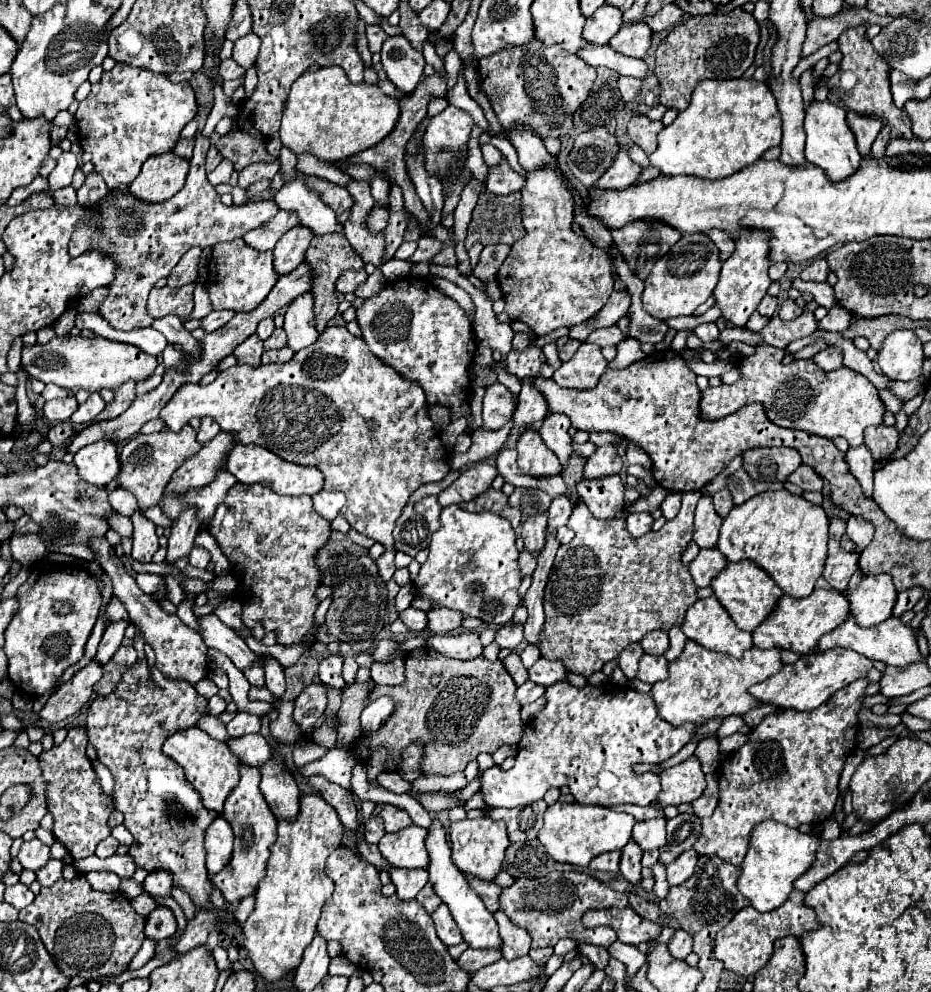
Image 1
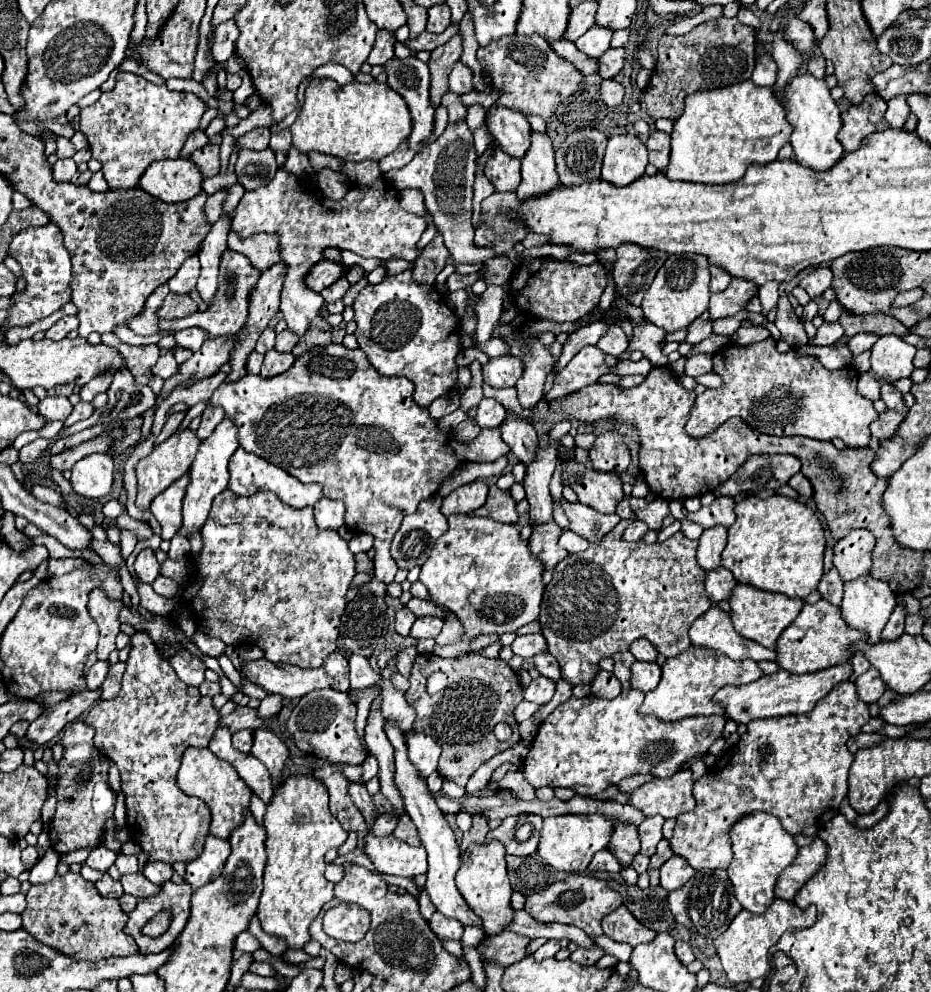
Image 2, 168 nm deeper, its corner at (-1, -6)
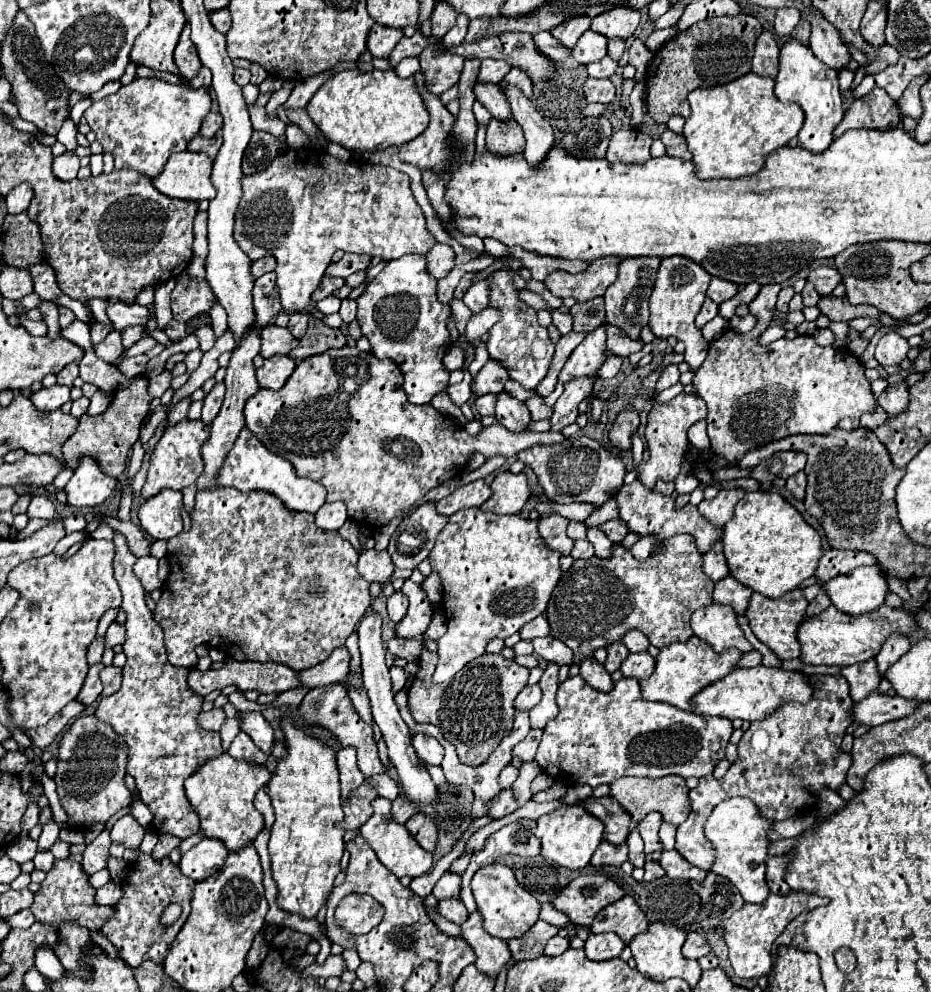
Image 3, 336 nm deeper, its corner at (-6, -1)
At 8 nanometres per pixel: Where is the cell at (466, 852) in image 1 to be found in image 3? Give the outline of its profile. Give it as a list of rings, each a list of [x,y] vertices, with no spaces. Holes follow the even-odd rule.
[[[489,864],[477,870],[477,874],[471,880],[471,888],[475,894],[477,908],[483,914],[485,930],[499,940],[521,938],[539,920],[539,910],[541,910],[539,900],[535,900],[525,888],[521,888],[519,882],[515,880],[513,870],[505,868],[503,864]]]

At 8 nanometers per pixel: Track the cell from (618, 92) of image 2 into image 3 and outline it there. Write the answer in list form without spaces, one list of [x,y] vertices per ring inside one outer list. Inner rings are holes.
[[[587,78],[583,84],[585,100],[587,102],[599,102],[609,104],[615,98],[615,86],[611,80],[599,80],[599,78]]]

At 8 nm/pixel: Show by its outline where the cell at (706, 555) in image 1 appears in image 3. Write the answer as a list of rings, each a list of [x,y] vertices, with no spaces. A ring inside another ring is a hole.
[[[727,576],[727,580],[721,580],[715,584],[713,590],[713,600],[717,604],[729,604],[737,614],[745,616],[745,610],[749,606],[749,598],[751,598],[751,590],[745,588],[743,584],[737,584],[737,580],[733,580],[731,576]]]

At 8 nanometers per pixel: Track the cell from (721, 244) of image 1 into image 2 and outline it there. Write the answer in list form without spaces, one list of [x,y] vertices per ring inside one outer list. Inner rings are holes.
[[[712,265],[710,273],[712,273],[712,293],[718,293],[724,287],[728,287],[728,283],[730,283],[732,277],[730,277],[730,273],[726,269],[722,269],[718,265]]]

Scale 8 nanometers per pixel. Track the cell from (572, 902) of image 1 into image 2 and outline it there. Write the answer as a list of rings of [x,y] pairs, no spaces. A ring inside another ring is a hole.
[[[570,875],[568,879],[556,881],[550,887],[542,889],[540,893],[528,895],[524,909],[540,923],[558,921],[558,923],[566,923],[566,925],[576,925],[582,931],[586,931],[588,937],[594,939],[594,937],[604,935],[600,921],[608,913],[618,909],[620,905],[622,905],[622,897],[616,891],[612,891],[606,881],[596,879],[592,875]]]

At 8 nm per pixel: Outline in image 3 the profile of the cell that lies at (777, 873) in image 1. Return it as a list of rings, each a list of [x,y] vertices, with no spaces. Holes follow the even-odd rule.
[[[729,798],[715,806],[711,816],[705,822],[705,838],[715,848],[715,860],[711,872],[727,878],[749,904],[761,904],[769,896],[769,888],[765,884],[765,858],[767,858],[767,832],[773,822],[765,820],[755,804],[747,798]]]

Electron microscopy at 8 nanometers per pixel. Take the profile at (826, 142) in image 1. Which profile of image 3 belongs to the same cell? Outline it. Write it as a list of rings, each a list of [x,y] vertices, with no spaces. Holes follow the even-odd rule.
[[[789,38],[779,52],[779,72],[775,78],[775,94],[787,104],[795,102],[805,112],[803,128],[799,130],[797,138],[799,144],[811,152],[823,152],[833,142],[833,128],[843,118],[841,108],[841,92],[837,82],[837,72],[833,68],[825,68],[821,60],[817,60],[809,46],[801,44],[797,38]]]

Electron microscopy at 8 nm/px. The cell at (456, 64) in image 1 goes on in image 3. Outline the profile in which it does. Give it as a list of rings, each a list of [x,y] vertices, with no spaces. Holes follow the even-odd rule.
[[[511,68],[511,72],[503,78],[503,82],[501,82],[499,86],[505,86],[505,84],[515,84],[515,86],[519,86],[519,88],[523,90],[523,94],[525,94],[527,98],[531,98],[531,80],[529,80],[529,76],[527,76],[521,68]]]

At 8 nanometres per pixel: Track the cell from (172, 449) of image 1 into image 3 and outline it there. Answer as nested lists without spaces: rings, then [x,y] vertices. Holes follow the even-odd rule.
[[[181,420],[175,426],[165,428],[161,440],[157,442],[151,460],[149,460],[149,472],[147,472],[147,480],[143,484],[143,498],[151,498],[155,496],[159,490],[163,488],[171,488],[171,490],[183,490],[185,486],[193,484],[199,474],[203,472],[203,456],[201,456],[201,448],[207,442],[211,434],[211,426],[201,422],[201,420]]]

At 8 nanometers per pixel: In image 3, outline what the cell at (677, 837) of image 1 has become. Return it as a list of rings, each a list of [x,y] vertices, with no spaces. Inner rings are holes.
[[[655,852],[655,854],[647,854],[647,860],[645,860],[645,876],[643,876],[645,882],[665,876],[665,870],[657,864],[657,856],[661,856],[661,854],[659,854],[659,852]]]

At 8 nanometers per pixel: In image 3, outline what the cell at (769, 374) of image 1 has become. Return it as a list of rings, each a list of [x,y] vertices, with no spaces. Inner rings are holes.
[[[767,284],[757,298],[749,304],[749,312],[757,318],[757,324],[747,334],[725,330],[711,340],[707,360],[701,364],[693,378],[697,396],[707,404],[707,434],[715,456],[723,456],[729,464],[737,464],[749,450],[761,448],[769,442],[781,440],[791,434],[829,434],[837,422],[845,416],[859,418],[863,412],[875,410],[877,400],[865,378],[863,364],[853,358],[851,352],[833,346],[819,346],[811,336],[797,336],[793,340],[781,338],[769,346],[759,346],[757,338],[774,319],[779,284]]]

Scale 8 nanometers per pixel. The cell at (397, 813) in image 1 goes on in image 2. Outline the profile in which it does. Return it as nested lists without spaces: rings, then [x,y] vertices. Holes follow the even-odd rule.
[[[404,813],[398,817],[398,825],[392,833],[396,839],[408,843],[408,845],[420,845],[420,839],[418,839],[418,833],[416,833],[416,825],[412,825],[412,819]]]

